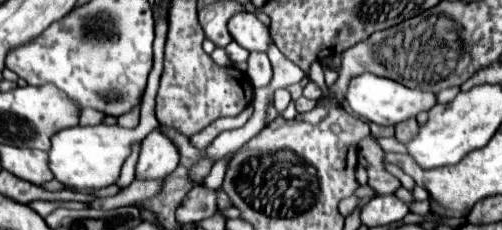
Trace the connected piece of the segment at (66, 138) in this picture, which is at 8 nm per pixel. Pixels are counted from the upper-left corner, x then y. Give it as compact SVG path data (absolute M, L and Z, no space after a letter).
M161 18L155 24L155 39L153 42L153 67L149 74L149 82L145 88L145 96L141 100L141 122L137 128L129 130L129 128L121 128L117 124L107 126L107 124L97 124L97 126L75 126L75 128L65 128L61 132L57 132L51 142L51 150L49 150L49 168L55 174L55 178L59 182L63 182L67 188L73 190L99 190L105 186L111 186L117 182L119 172L123 162L129 158L131 154L131 146L141 142L153 128L159 126L159 122L155 120L155 94L159 88L160 77L163 72L165 36L167 36L167 20Z

